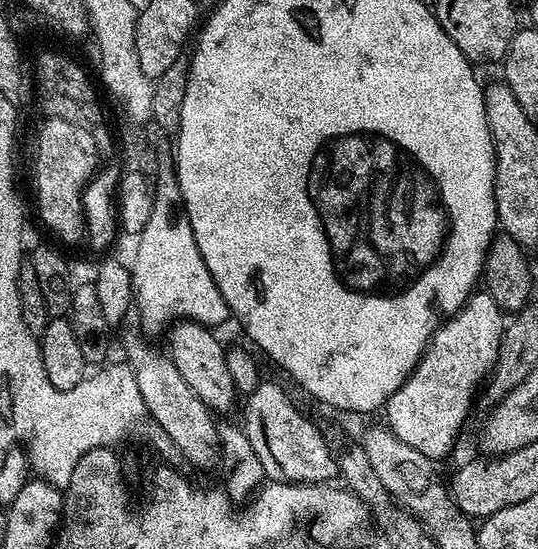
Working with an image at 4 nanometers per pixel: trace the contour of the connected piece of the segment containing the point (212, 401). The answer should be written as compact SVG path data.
M183 319L172 324L171 333L171 361L181 371L181 379L193 387L193 391L207 404L207 408L216 415L227 415L235 405L237 394L233 387L233 378L229 375L229 367L225 367L227 349L217 338L212 330L205 325L198 325L193 320Z

